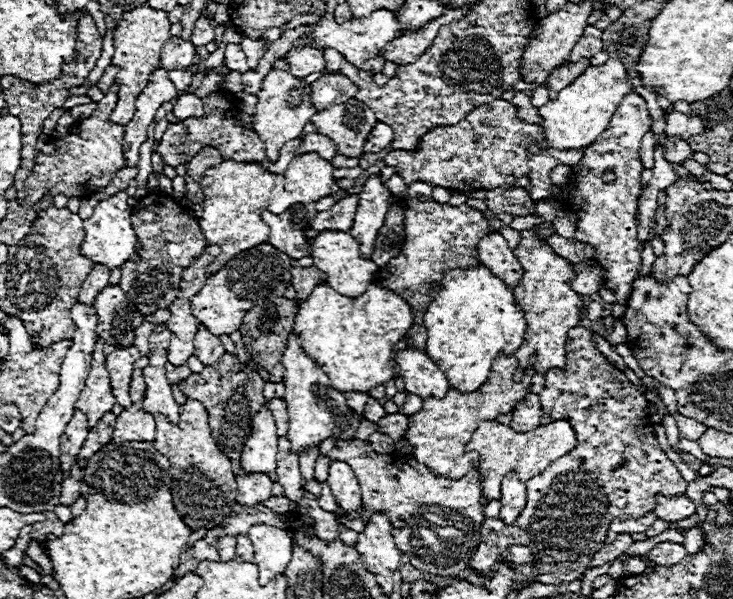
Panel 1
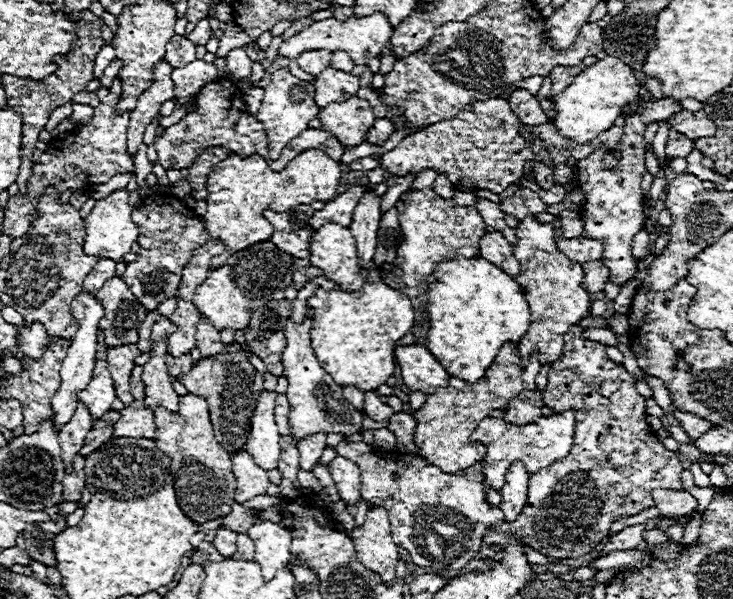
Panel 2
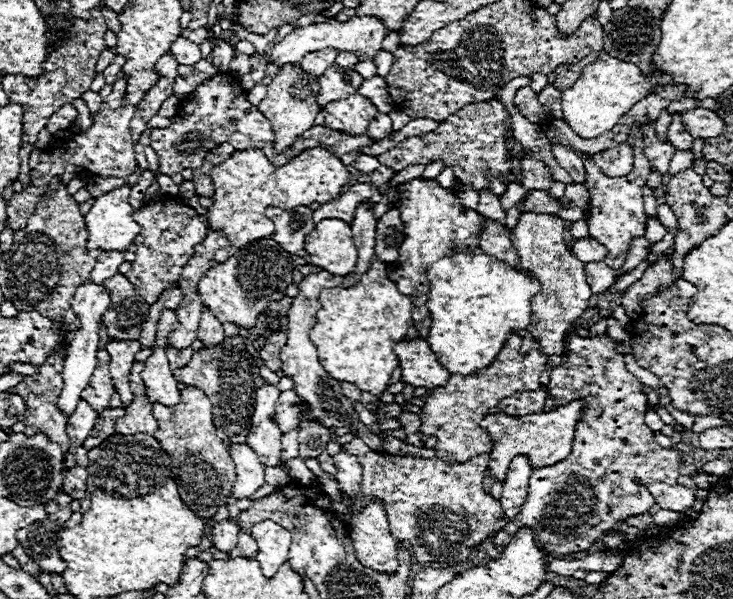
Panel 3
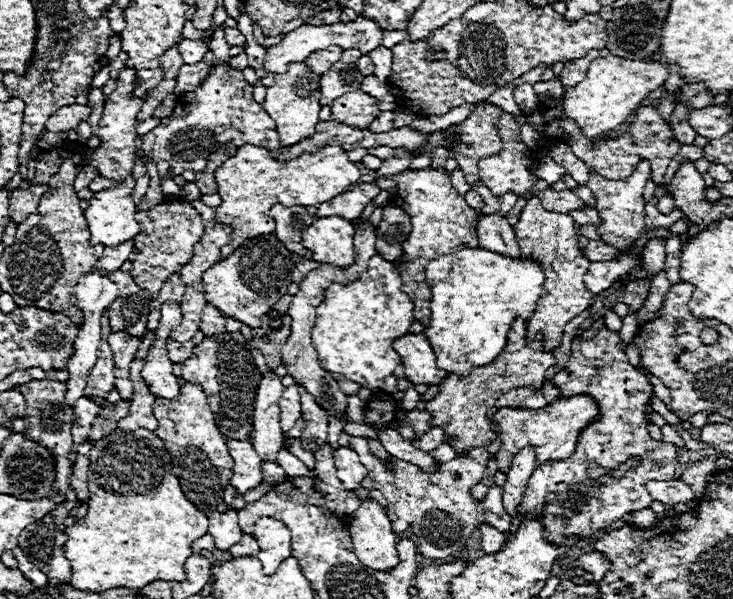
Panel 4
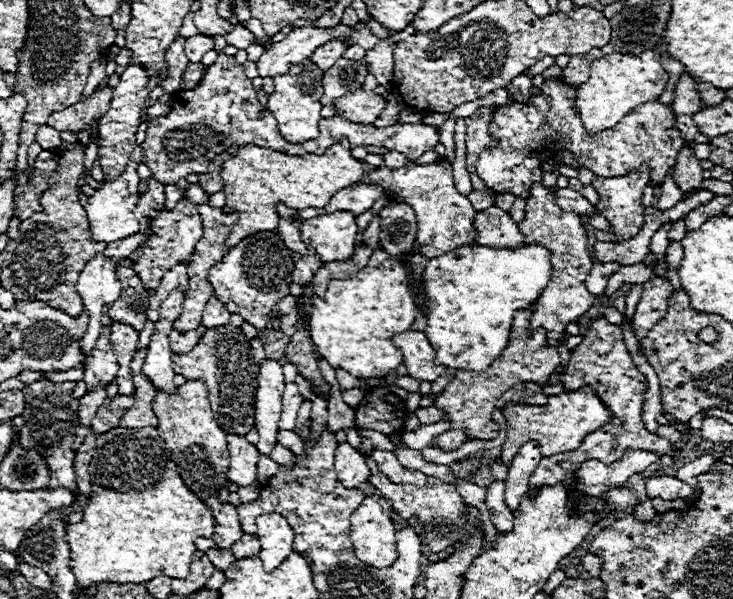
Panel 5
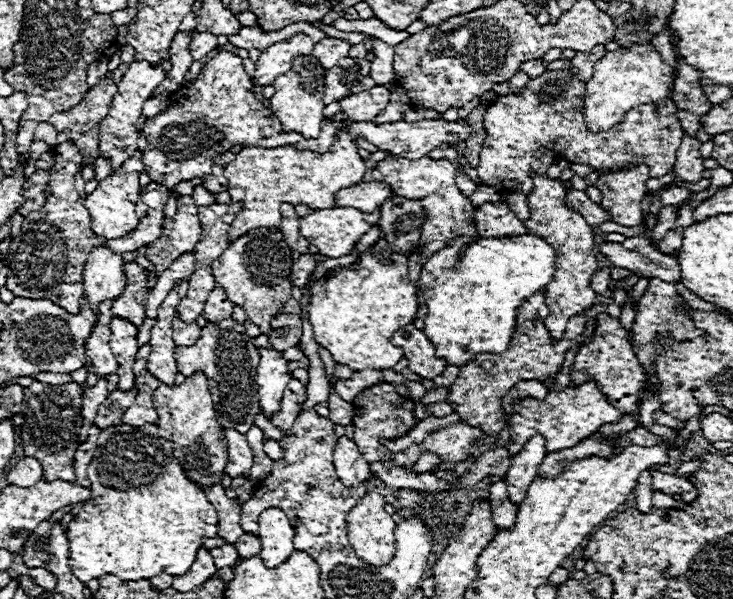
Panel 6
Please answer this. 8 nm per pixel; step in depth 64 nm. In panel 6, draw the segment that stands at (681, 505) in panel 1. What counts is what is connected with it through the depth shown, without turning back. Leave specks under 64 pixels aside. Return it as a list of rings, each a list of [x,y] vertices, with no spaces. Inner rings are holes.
[[[652,470],[652,492],[662,492],[662,494],[684,494],[684,492],[690,492],[694,486],[676,476],[676,474],[664,474],[664,472],[658,472],[658,470]]]

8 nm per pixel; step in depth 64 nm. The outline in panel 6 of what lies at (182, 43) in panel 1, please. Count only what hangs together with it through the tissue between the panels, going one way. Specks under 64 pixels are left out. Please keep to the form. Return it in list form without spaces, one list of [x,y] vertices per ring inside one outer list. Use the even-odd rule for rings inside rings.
[[[196,32],[196,36],[192,36],[192,42],[190,42],[190,56],[194,60],[200,60],[204,54],[208,54],[216,46],[218,46],[218,40],[216,40],[214,34]]]

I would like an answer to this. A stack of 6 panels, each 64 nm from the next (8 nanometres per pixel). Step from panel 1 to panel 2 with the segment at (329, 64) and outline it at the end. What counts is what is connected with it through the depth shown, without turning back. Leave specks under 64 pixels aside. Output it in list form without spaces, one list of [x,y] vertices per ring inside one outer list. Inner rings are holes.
[[[334,50],[334,52],[332,52],[330,66],[332,66],[332,68],[340,68],[340,70],[346,70],[346,72],[350,72],[350,68],[354,66],[354,62],[350,62],[350,56],[348,56],[348,54]]]

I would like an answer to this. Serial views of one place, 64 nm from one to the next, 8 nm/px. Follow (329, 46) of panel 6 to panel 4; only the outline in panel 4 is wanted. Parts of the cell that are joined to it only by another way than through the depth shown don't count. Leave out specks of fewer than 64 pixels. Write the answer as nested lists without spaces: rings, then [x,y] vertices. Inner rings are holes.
[[[326,48],[326,50],[312,52],[304,62],[306,62],[306,66],[308,66],[314,74],[322,74],[322,72],[330,70],[330,66],[332,66],[334,62],[340,60],[340,54],[342,54],[342,48]]]

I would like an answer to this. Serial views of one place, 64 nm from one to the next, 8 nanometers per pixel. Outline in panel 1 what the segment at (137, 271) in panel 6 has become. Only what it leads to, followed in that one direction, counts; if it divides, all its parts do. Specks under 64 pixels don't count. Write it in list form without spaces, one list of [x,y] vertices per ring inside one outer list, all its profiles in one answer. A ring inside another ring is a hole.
[[[106,286],[94,300],[98,316],[96,336],[104,340],[104,356],[128,348],[134,342],[134,330],[142,324],[142,314],[126,300],[120,286]]]

